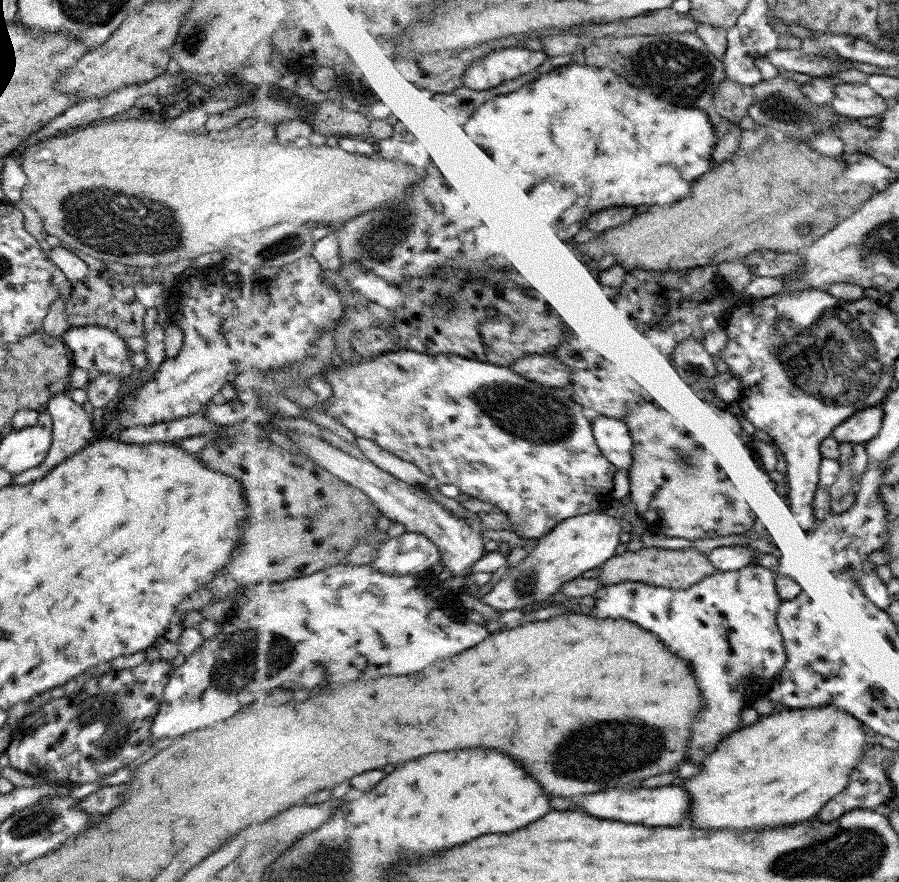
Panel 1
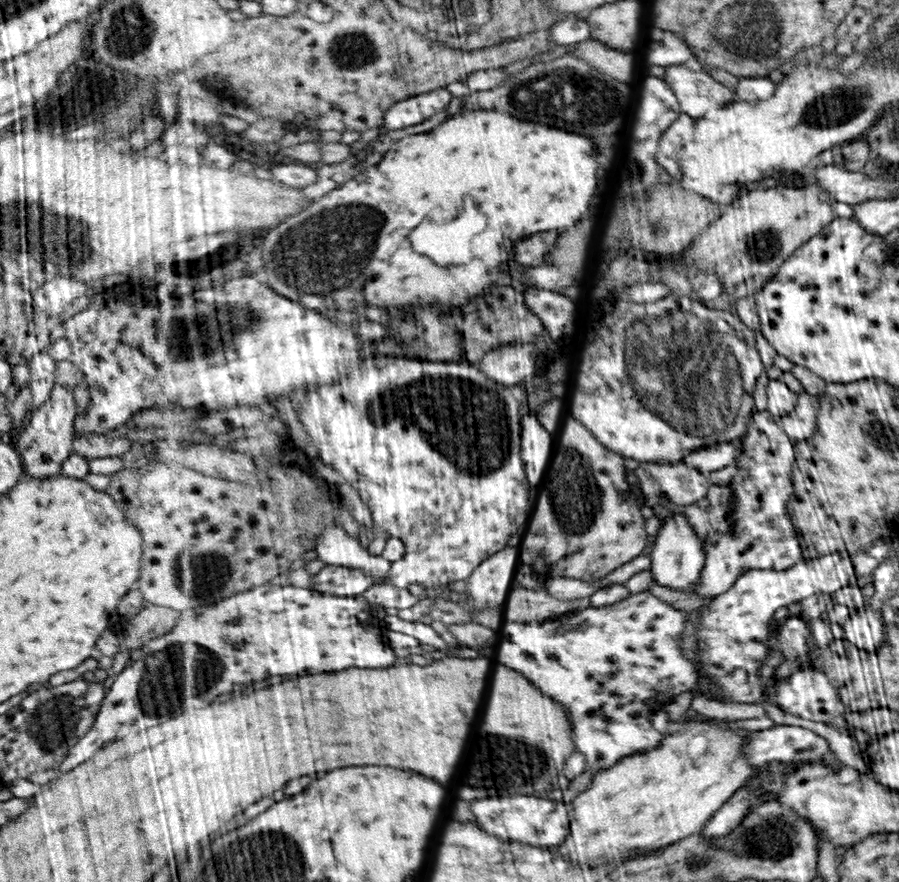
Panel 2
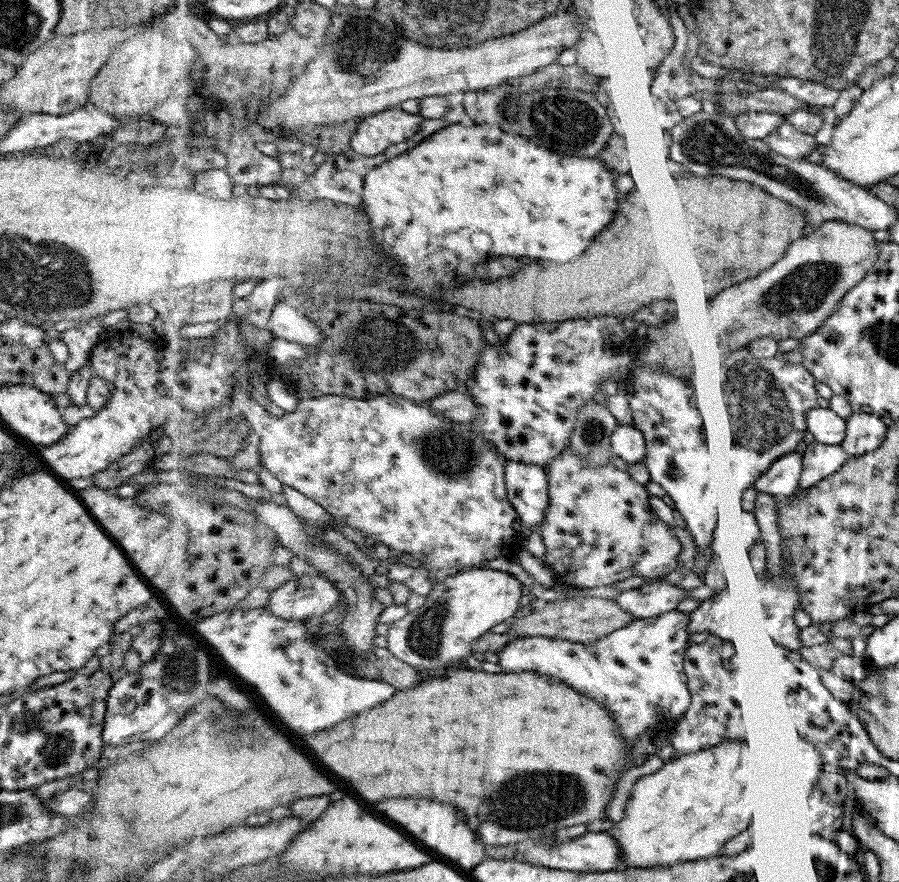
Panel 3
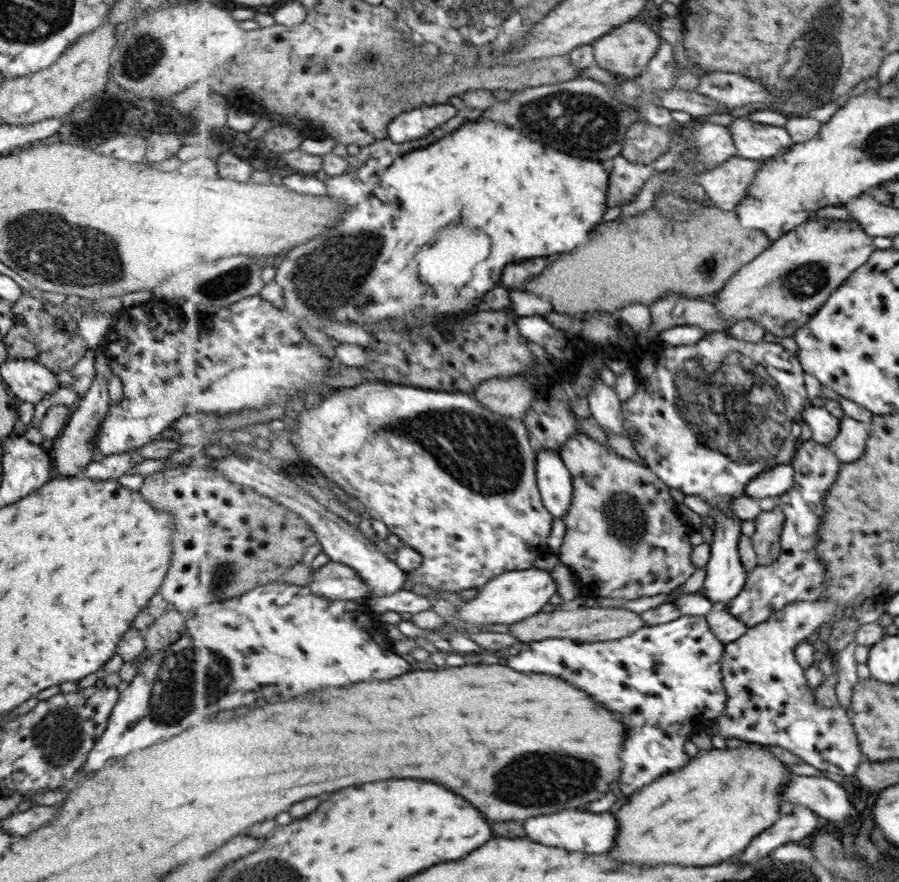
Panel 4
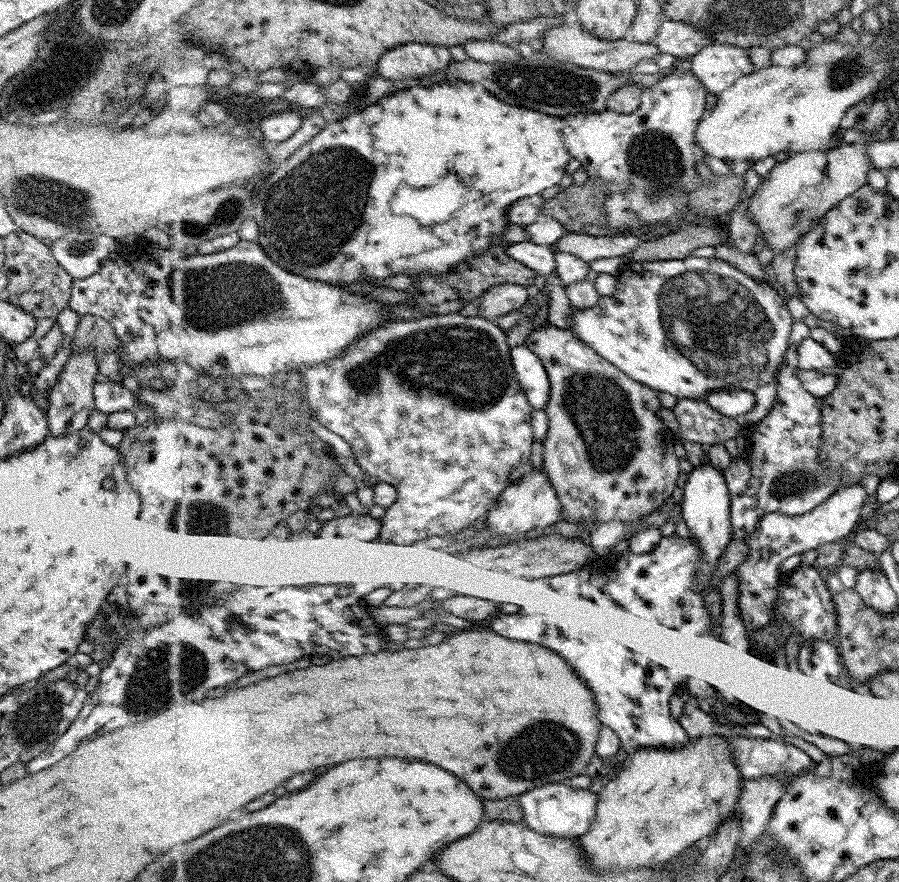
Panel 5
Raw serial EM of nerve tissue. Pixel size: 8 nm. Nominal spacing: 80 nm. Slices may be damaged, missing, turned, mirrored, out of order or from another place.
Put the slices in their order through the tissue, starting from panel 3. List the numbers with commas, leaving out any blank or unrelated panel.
3, 1, 4, 2, 5

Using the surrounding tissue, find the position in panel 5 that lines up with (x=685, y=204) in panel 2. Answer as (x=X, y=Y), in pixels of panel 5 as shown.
(x=717, y=179)

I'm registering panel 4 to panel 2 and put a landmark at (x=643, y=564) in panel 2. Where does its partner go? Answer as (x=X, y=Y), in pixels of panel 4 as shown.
(x=692, y=590)

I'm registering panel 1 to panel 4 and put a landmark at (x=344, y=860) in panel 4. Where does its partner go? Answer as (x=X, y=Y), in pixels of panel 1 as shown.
(x=402, y=832)

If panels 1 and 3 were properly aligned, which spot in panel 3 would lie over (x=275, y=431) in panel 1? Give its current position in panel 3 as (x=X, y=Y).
(x=199, y=479)

